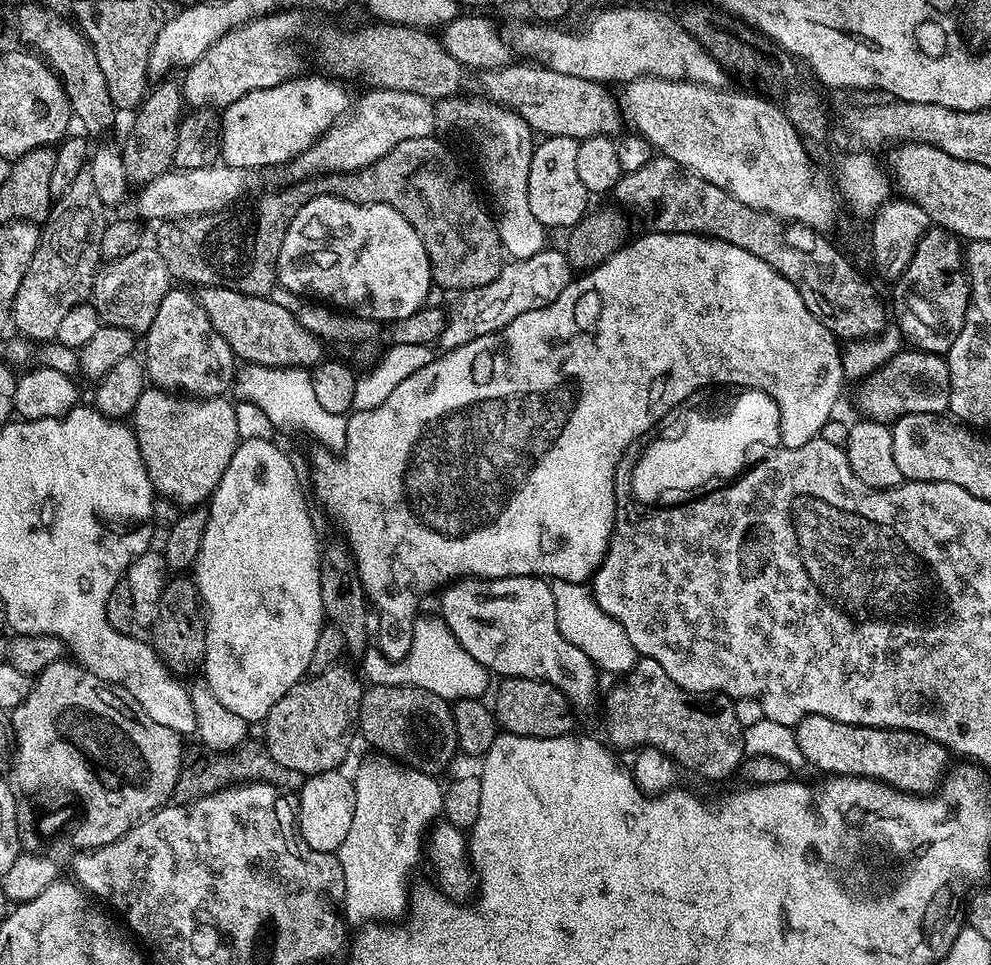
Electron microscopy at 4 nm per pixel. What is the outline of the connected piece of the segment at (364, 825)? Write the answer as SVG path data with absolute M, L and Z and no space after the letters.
M379 759L366 761L356 774L354 773L357 796L354 818L350 830L347 831L346 840L342 842L338 851L344 875L342 916L349 925L352 923L356 924L355 926L396 922L399 921L396 919L400 915L400 919L405 915L410 904L408 875L411 874L416 859L422 856L422 845L425 843L430 825L443 810L444 788L439 784L441 781L437 777L427 776L425 772L416 772L410 767Z

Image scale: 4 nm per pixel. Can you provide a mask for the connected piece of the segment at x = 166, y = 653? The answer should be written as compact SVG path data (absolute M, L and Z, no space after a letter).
M188 574L173 575L162 590L158 618L150 629L151 643L171 672L181 674L180 672L192 672L195 668L197 671L203 665L207 629L206 612L195 579Z

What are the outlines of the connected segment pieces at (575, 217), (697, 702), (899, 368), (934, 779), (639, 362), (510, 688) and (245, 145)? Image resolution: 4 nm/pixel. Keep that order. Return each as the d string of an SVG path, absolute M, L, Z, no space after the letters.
M550 136L541 139L532 149L528 175L530 211L534 214L534 218L538 218L538 222L544 224L545 229L572 229L590 211L590 205L588 205L590 194L578 178L579 145L580 141L574 138Z
M643 658L637 659L634 667L629 672L623 673L621 680L624 681L609 690L608 705L604 708L604 724L608 727L609 736L607 739L617 749L656 748L685 773L693 772L704 780L726 779L739 766L740 759L745 759L742 721L736 717L737 705L729 697L723 694L708 694L701 698L697 693L688 692L674 683L670 674L666 674L662 666L658 666L658 662Z
M901 350L887 360L881 368L869 371L856 392L859 415L891 425L898 418L910 414L934 414L948 412L950 402L950 372L944 356L933 352Z
M814 714L802 718L794 725L798 747L804 755L805 765L814 767L820 774L834 776L865 776L871 780L881 780L898 792L908 792L911 796L927 796L939 789L946 773L949 771L950 753L943 744L910 730L901 728L871 728L861 724L834 722L834 718L826 718L822 714Z
M645 231L643 235L634 242L632 240L625 243L612 256L606 257L603 264L590 268L583 274L572 278L566 288L558 295L558 298L546 305L544 309L521 314L508 326L502 327L496 333L478 337L466 345L458 346L456 349L441 351L428 366L415 371L414 374L410 375L410 378L403 379L381 405L372 408L361 407L361 412L356 410L348 416L346 438L342 441L344 453L337 460L328 452L317 454L316 461L312 464L312 484L316 487L316 496L324 503L325 510L336 519L337 526L344 531L345 537L343 536L343 539L352 550L352 556L356 560L356 569L360 575L360 581L364 583L365 592L368 593L369 597L374 598L376 612L390 610L396 606L395 601L390 600L390 592L387 586L376 584L376 580L382 579L383 576L397 576L412 592L426 591L435 580L450 582L455 578L464 577L497 580L503 576L538 576L551 578L552 580L569 580L571 584L584 584L592 573L599 568L600 563L604 561L604 555L612 537L612 527L618 513L618 507L616 507L616 467L623 462L628 447L635 442L636 436L646 435L651 430L652 424L658 423L667 412L674 411L683 400L690 399L699 388L704 388L707 384L737 384L736 388L740 390L756 389L768 394L777 403L777 410L780 415L780 441L778 444L782 448L806 446L806 442L817 439L824 424L833 419L835 412L832 411L835 410L836 403L840 400L840 391L844 388L844 375L846 375L846 369L840 360L842 348L837 337L833 336L830 330L826 330L826 326L822 326L822 322L818 322L818 318L814 318L814 314L810 314L810 310L806 310L806 302L802 302L802 294L798 294L798 290L793 284L786 282L786 278L782 278L782 274L778 274L778 270L766 266L766 262L762 262L762 258L754 258L754 254L750 254L738 246L730 246L730 242L709 240L706 236L695 236L694 234L674 234L673 232Z
M509 676L499 681L496 688L496 723L508 734L529 736L535 740L558 738L569 735L573 731L572 703L547 680Z
M297 74L278 86L254 90L223 109L219 155L223 163L249 170L287 165L349 111L348 92L339 79L324 74L304 75Z

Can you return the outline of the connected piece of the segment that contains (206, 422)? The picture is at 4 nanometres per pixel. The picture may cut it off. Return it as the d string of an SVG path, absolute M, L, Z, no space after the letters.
M148 386L143 389L141 397L138 398L137 404L134 406L130 415L130 426L138 438L138 450L142 450L142 462L146 466L146 474L150 474L150 482L152 487L156 489L161 497L164 496L168 500L173 500L176 504L181 504L181 509L187 510L211 500L212 492L218 486L218 482L222 482L222 474L226 474L226 466L230 466L230 458L234 458L234 450L240 445L242 433L240 433L240 420L236 417L236 408L223 395L208 394L205 400L198 400L202 398L185 398L183 395L177 394L175 391L168 391L166 389Z

